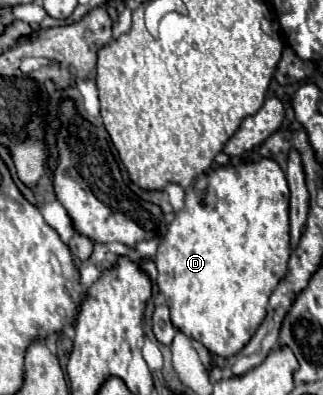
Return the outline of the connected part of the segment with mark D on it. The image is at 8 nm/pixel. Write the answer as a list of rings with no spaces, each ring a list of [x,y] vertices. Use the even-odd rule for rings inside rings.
[[[259,157],[255,161],[239,163],[237,167],[235,165],[223,165],[223,167],[217,167],[213,171],[207,171],[207,173],[199,175],[195,179],[195,183],[187,189],[185,207],[175,213],[175,219],[167,227],[167,233],[161,239],[157,255],[155,255],[155,267],[159,271],[157,285],[159,285],[159,291],[165,295],[167,307],[171,311],[171,323],[179,331],[183,331],[187,337],[201,341],[211,353],[215,353],[219,357],[231,357],[231,355],[239,353],[245,347],[245,343],[251,339],[251,335],[257,331],[261,321],[265,319],[265,309],[267,309],[267,303],[269,303],[269,295],[277,287],[279,279],[285,275],[289,255],[291,255],[291,243],[289,243],[289,185],[287,185],[283,169],[279,167],[279,163],[275,159]]]

